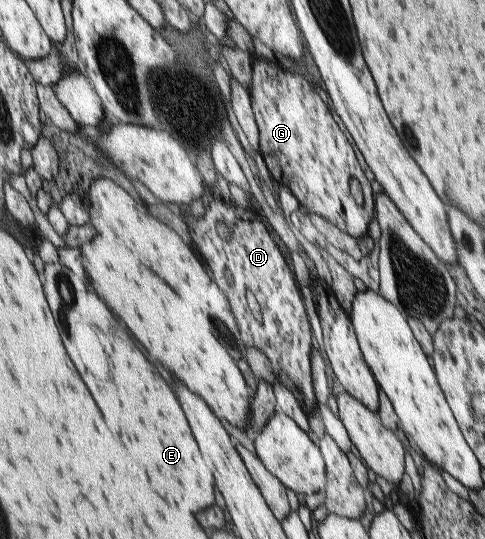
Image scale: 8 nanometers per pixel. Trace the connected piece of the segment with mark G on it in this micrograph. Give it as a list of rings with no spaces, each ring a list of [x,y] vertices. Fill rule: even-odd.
[[[254,57],[251,59],[252,75],[251,84],[247,91],[250,96],[250,105],[258,128],[258,152],[263,156],[273,180],[281,186],[286,186],[289,192],[296,198],[307,211],[307,214],[317,214],[335,225],[338,232],[345,232],[353,238],[362,238],[367,232],[367,224],[373,218],[373,194],[369,188],[369,182],[363,174],[363,170],[357,164],[357,158],[353,154],[351,144],[343,136],[343,132],[333,124],[333,118],[327,110],[327,106],[321,102],[321,98],[315,94],[315,90],[309,86],[309,82],[301,76],[289,74],[270,63],[267,59]],[[355,178],[361,184],[365,204],[359,208],[355,200],[349,194],[349,180]]]

